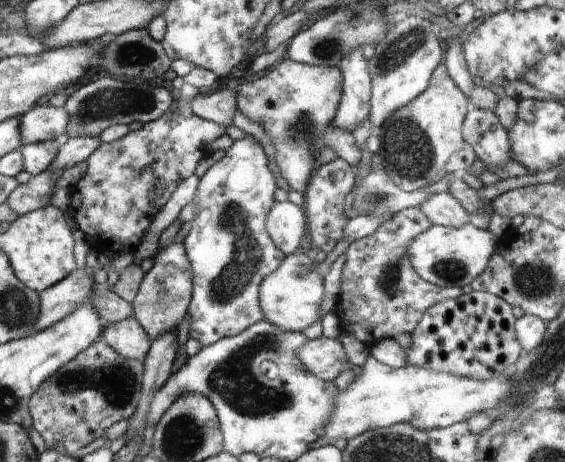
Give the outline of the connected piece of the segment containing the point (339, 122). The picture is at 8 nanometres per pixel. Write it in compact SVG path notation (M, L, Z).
M362 49L351 51L339 63L343 75L342 97L333 119L333 127L351 134L369 119L371 98L371 77L368 61L362 56Z

